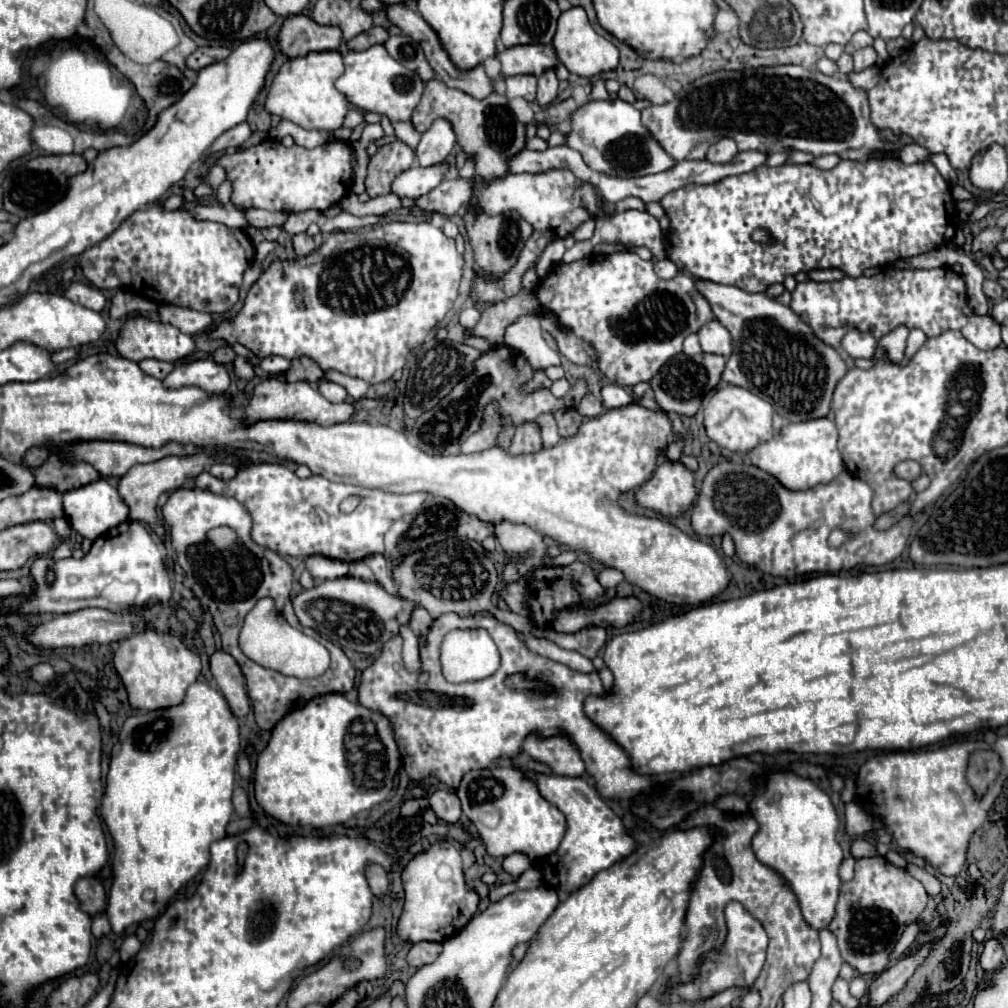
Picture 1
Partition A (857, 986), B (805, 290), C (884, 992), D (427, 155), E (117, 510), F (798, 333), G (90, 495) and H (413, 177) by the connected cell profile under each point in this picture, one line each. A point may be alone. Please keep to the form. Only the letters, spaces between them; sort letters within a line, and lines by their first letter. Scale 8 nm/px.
A
B
C
D
E G
F
H

